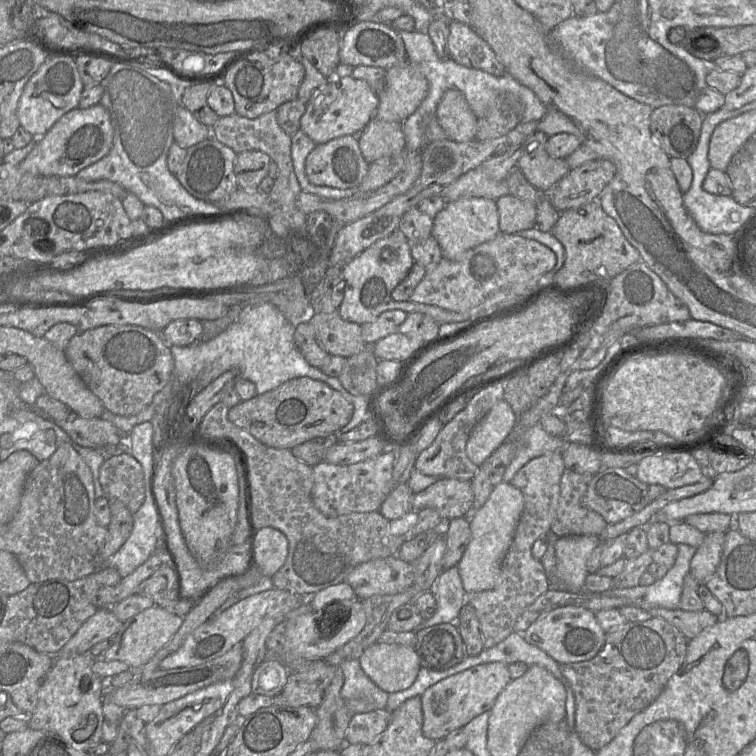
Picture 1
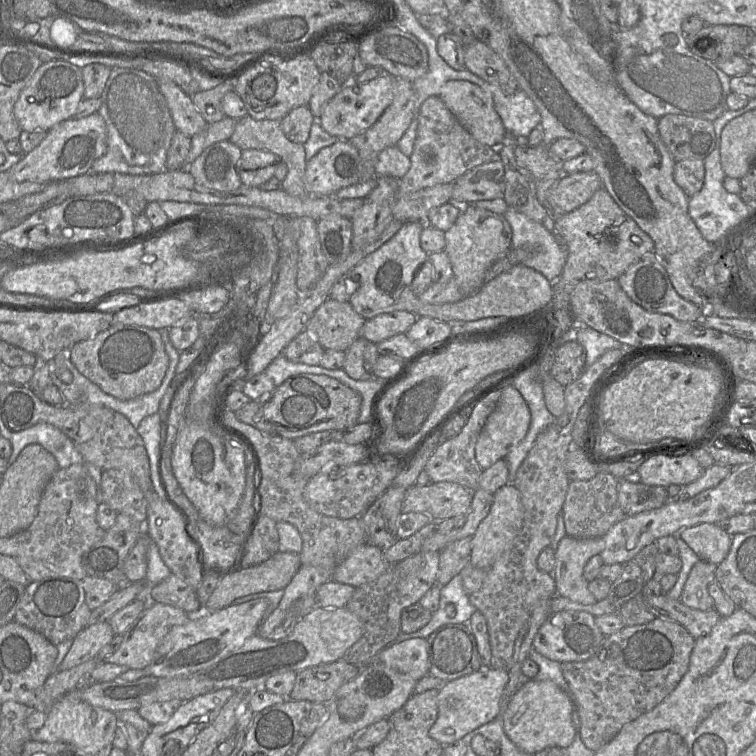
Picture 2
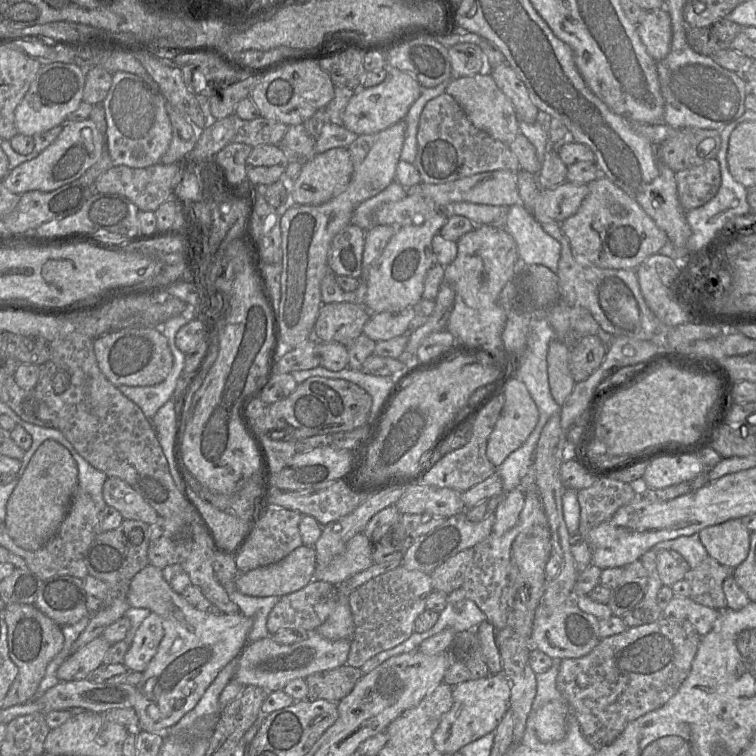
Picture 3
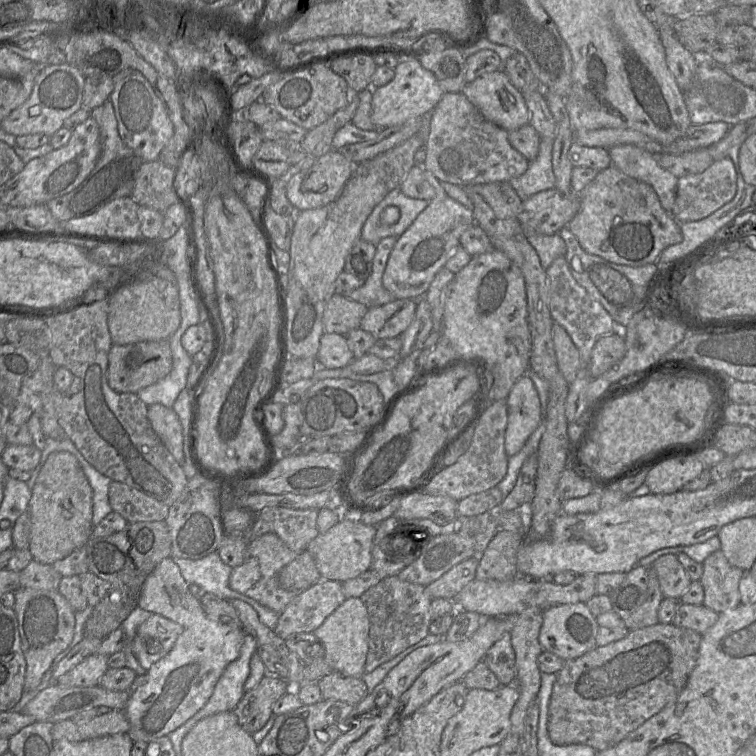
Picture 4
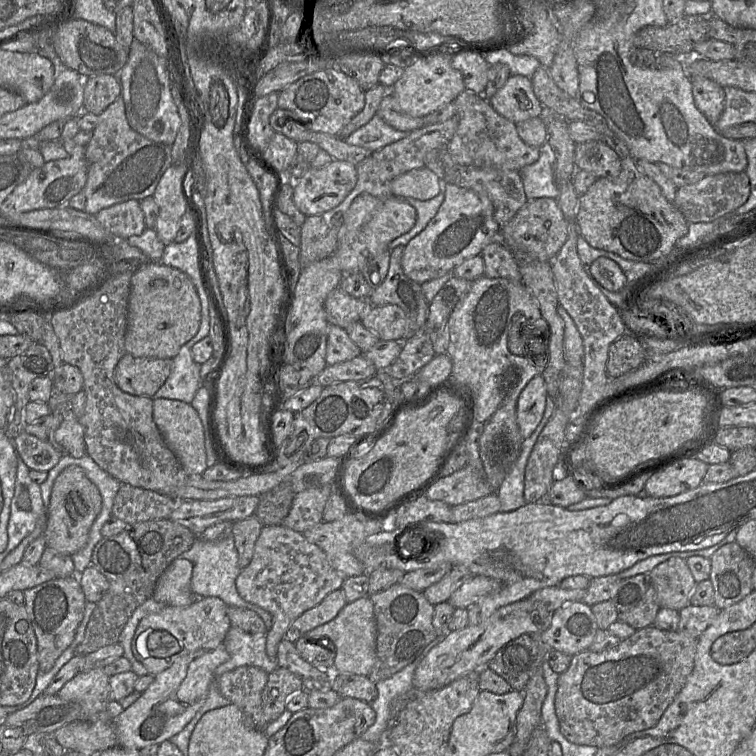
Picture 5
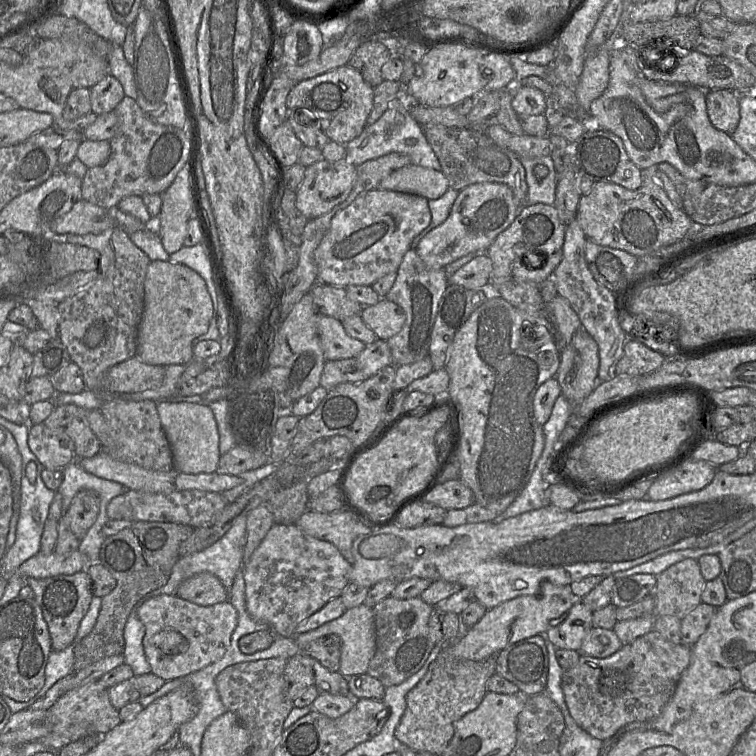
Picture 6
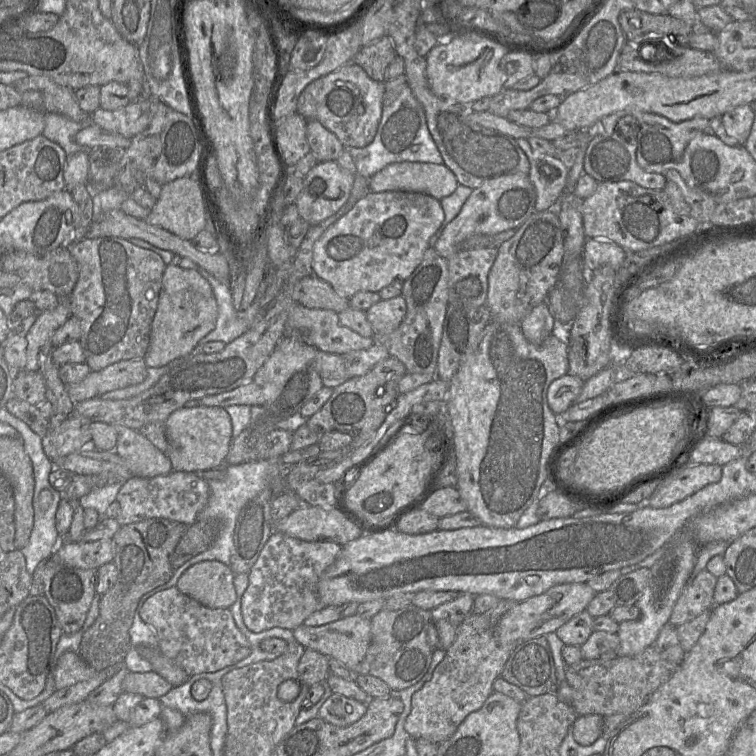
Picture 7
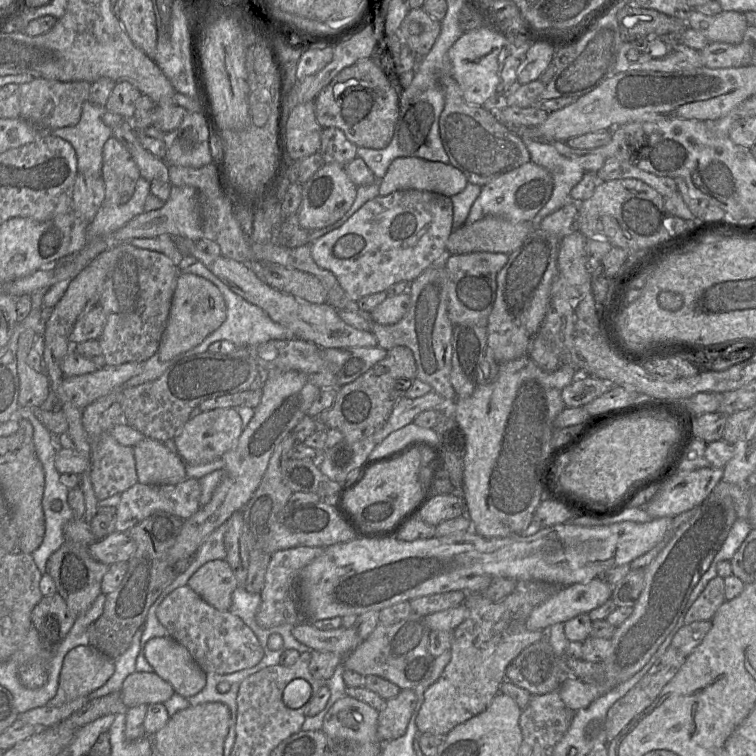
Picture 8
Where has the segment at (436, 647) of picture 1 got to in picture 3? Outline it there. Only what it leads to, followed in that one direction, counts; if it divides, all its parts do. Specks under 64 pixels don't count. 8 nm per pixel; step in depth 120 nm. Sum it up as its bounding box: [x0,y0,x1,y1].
[443,629,491,687]

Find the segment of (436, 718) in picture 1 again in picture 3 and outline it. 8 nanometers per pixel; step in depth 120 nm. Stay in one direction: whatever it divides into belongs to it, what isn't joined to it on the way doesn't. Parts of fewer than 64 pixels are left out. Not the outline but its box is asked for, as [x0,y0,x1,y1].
[433,673,511,755]

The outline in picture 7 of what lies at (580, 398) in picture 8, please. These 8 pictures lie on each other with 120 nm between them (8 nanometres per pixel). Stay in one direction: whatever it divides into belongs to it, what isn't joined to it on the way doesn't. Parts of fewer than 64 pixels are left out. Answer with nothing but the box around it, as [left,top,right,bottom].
[547,374,584,415]

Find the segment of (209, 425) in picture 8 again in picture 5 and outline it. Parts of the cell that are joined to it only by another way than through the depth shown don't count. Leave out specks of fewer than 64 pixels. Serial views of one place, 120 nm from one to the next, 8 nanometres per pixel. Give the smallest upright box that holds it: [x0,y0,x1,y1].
[153,398,208,476]

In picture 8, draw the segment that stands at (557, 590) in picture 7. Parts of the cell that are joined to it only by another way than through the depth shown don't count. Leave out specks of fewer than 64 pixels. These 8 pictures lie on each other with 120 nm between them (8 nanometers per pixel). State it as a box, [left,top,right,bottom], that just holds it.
[526,577,614,631]

